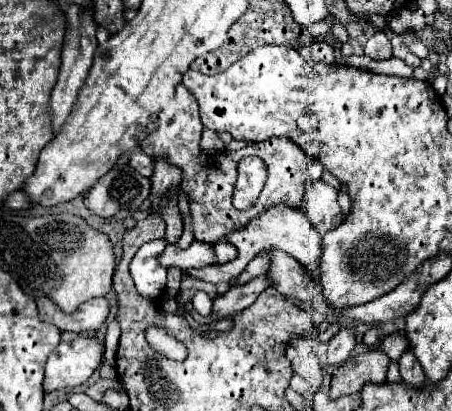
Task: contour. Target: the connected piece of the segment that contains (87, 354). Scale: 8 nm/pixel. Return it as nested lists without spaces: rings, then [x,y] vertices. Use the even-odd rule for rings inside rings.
[[[78,337],[70,343],[60,343],[46,361],[44,391],[70,389],[82,385],[102,365],[104,345],[96,337]]]

